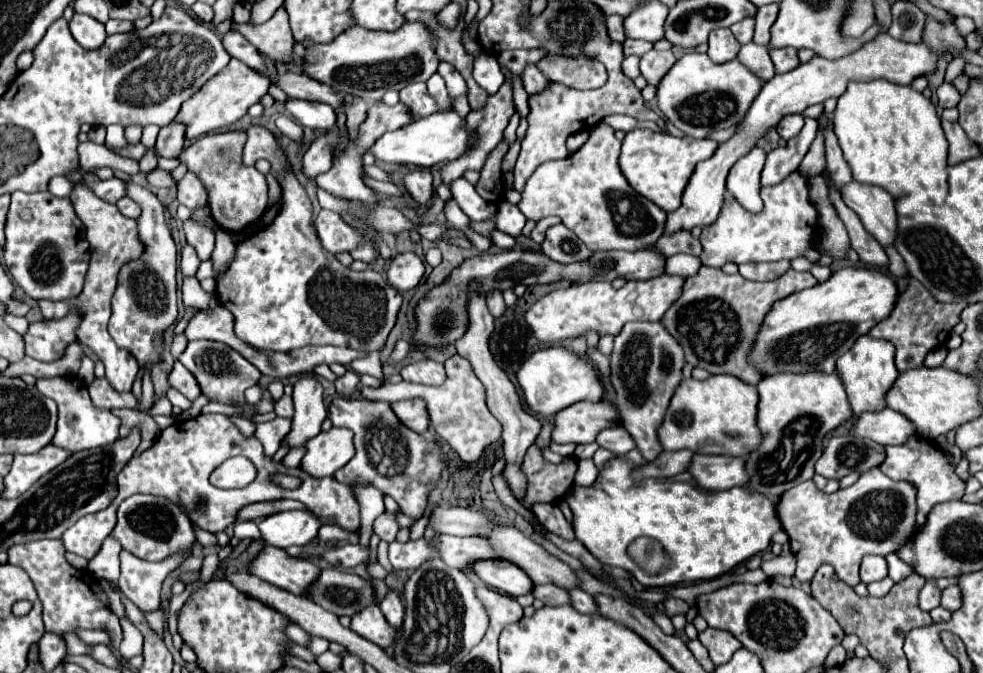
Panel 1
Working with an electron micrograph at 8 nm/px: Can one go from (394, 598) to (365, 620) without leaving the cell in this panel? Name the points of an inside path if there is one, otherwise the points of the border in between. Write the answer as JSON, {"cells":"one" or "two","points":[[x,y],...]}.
{"cells":"two","points":[[379,604],[380,611],[384,614],[386,621],[395,630],[398,631]]}

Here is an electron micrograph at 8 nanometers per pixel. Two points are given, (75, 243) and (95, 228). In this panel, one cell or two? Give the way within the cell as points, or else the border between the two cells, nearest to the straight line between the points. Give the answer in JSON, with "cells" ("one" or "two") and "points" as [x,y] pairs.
{"cells":"two","points":[[71,298],[77,297],[84,290],[90,268],[91,255],[89,243],[85,236],[85,225],[78,217],[76,211],[74,211],[69,198]]}

